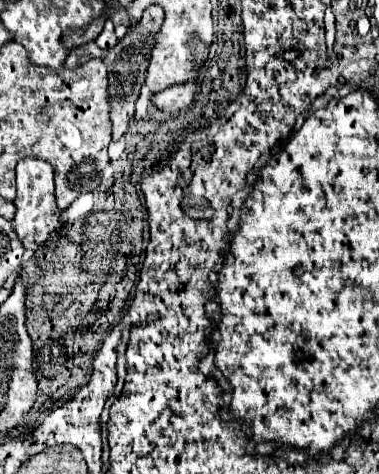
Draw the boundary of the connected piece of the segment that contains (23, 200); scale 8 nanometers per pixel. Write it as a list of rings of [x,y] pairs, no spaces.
[[[22,159],[16,167],[16,187],[18,195],[14,199],[16,205],[14,229],[26,249],[26,255],[32,255],[42,247],[46,235],[50,235],[50,231],[58,227],[60,209],[54,201],[54,169],[50,167],[50,163],[40,159]]]

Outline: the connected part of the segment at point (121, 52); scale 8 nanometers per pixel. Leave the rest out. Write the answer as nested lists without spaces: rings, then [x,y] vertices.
[[[150,5],[144,9],[142,19],[132,27],[130,33],[124,35],[124,39],[118,41],[118,45],[114,45],[112,49],[102,49],[100,51],[100,59],[106,63],[108,73],[110,73],[110,97],[112,97],[112,105],[110,105],[110,119],[112,119],[112,141],[118,141],[130,125],[130,117],[134,115],[134,103],[140,95],[140,89],[144,85],[144,77],[146,77],[146,69],[148,69],[148,61],[150,61],[150,53],[154,47],[154,37],[160,31],[164,19],[164,11],[160,5]]]

